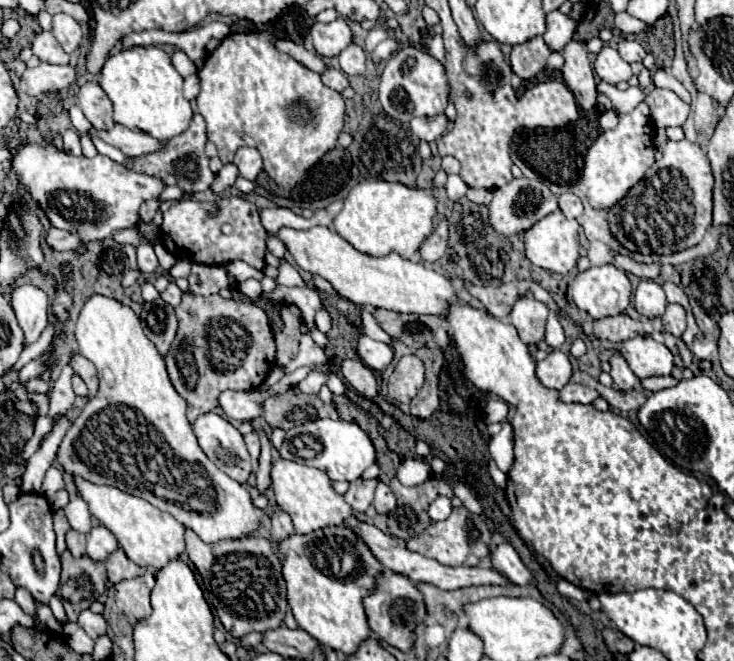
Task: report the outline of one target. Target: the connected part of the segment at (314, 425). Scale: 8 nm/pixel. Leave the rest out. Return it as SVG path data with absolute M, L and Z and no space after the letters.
M315 420L287 430L287 436L279 448L283 460L301 462L323 470L331 480L357 480L365 468L375 462L375 448L369 436L355 424L345 420Z

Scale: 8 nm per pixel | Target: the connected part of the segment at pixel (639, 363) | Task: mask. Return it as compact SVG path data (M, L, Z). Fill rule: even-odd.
M637 336L623 342L623 352L629 368L641 380L649 376L669 376L675 366L669 348L649 336Z

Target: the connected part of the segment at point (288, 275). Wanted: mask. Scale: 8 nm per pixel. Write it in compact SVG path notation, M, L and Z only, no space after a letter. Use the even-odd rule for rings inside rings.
M281 262L277 266L279 270L279 276L277 276L277 284L283 284L283 286L303 286L303 278L299 276L299 272L289 264L289 262Z

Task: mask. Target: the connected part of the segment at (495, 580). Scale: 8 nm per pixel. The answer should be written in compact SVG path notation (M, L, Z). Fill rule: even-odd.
M349 516L345 520L345 526L351 526L363 540L365 544L371 548L371 552L381 560L381 564L401 576L407 576L413 582L427 582L427 584L435 584L441 590L457 590L457 588L465 588L465 586L479 586L479 584L509 584L507 578L503 574L499 574L497 570L489 568L489 566L473 566L473 568L451 568L451 566L443 566L437 560L425 558L417 552L411 552L405 548L405 544L389 534L383 534L379 528L359 522L355 520L355 516Z

